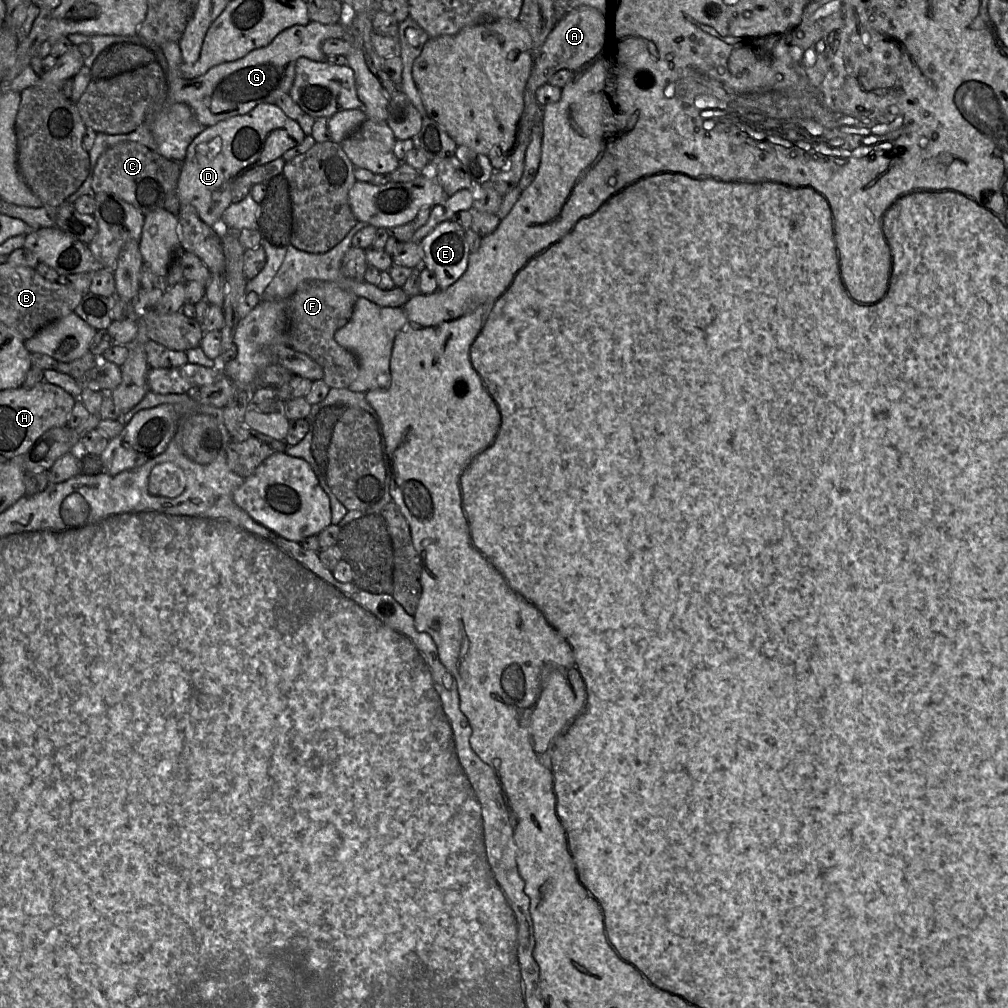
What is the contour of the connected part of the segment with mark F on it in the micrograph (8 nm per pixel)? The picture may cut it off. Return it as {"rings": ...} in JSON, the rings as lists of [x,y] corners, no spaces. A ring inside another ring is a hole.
{"rings":[[[351,246],[341,264],[342,278],[333,281],[310,281],[300,286],[289,298],[290,324],[286,346],[310,356],[324,371],[323,380],[331,388],[348,388],[356,379],[359,364],[356,356],[337,343],[335,333],[350,320],[358,297],[348,289],[350,281],[365,281],[365,250]]]}

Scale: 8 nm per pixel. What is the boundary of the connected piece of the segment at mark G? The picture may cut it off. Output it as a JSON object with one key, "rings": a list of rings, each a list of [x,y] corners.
{"rings":[[[310,21],[307,25],[295,25],[282,31],[268,46],[255,49],[236,61],[216,65],[192,79],[181,74],[183,59],[179,42],[166,42],[161,49],[168,63],[167,101],[187,104],[201,124],[213,126],[233,116],[246,114],[261,103],[273,104],[283,94],[289,94],[297,60],[304,57],[325,62],[327,57],[321,49],[322,43],[327,39],[342,38],[345,38],[342,23],[325,25]]]}

